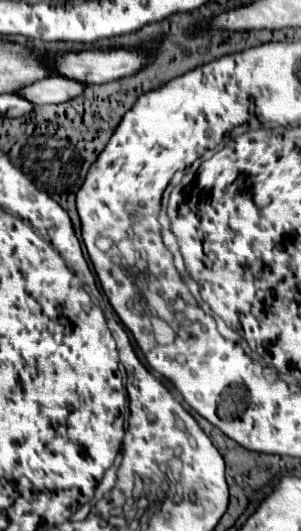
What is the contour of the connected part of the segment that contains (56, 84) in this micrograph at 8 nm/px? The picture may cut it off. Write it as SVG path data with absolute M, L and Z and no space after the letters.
M56 75L56 77L48 77L32 83L28 89L22 89L20 95L32 99L36 105L52 105L52 103L70 101L72 97L82 95L84 89L86 89L86 83Z

